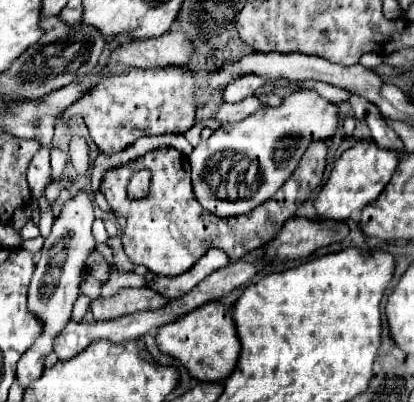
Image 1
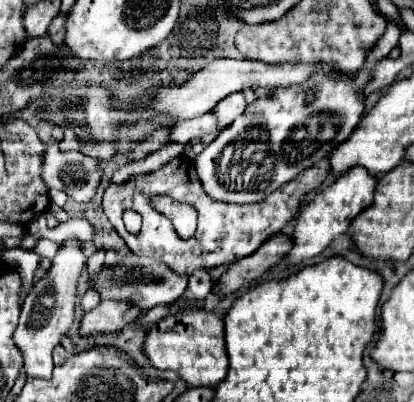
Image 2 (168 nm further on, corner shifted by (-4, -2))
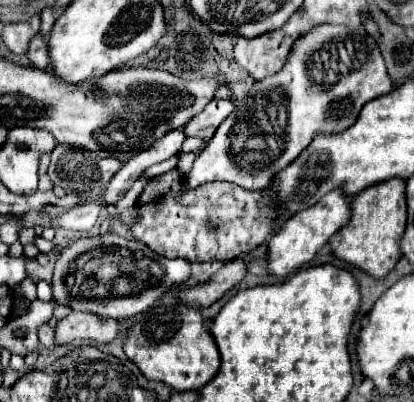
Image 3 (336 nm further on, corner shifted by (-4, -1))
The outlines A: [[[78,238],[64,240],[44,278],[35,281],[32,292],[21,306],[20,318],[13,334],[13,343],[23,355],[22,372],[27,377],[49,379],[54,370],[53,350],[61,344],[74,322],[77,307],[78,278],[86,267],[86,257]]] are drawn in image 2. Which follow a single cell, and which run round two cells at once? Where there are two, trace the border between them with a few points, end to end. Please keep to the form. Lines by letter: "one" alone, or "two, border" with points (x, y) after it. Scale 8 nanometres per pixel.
A: one

